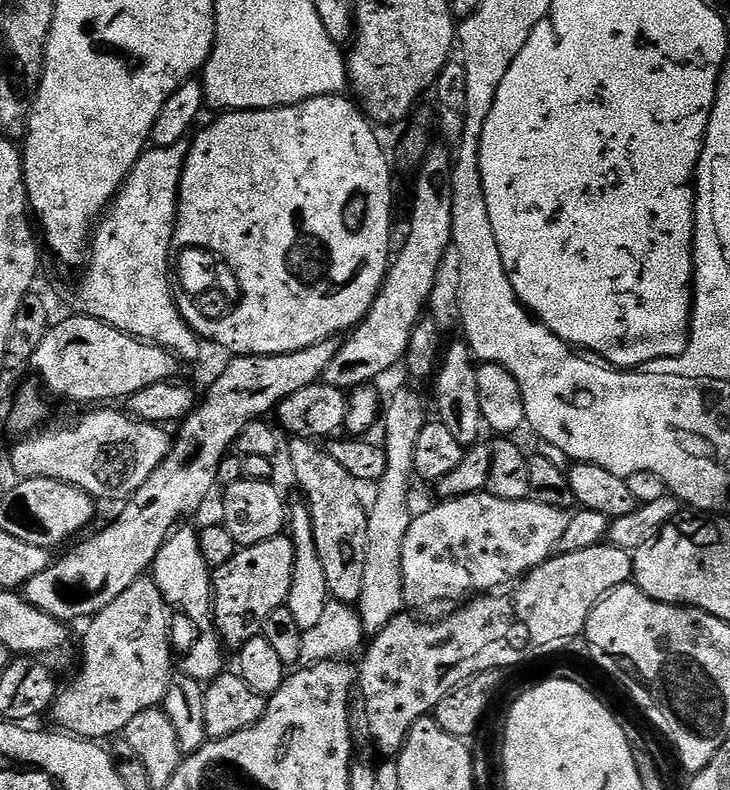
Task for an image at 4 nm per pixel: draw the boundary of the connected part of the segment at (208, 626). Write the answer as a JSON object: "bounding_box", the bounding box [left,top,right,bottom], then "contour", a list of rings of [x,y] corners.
{"bounding_box":[150,527,225,682],"contour":[[[177,527],[176,531],[166,538],[162,550],[158,550],[156,561],[152,563],[150,569],[151,579],[156,581],[158,590],[163,594],[169,605],[180,604],[182,611],[188,615],[188,620],[197,628],[204,632],[192,644],[192,649],[188,652],[188,657],[184,660],[183,675],[194,678],[201,682],[210,682],[215,676],[219,676],[225,671],[224,664],[225,649],[222,641],[216,635],[214,621],[212,619],[212,573],[213,569],[208,567],[206,558],[202,558],[202,546],[200,545],[200,533],[194,527]]]}

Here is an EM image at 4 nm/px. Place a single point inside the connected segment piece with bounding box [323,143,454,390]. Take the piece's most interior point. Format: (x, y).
(380, 340)

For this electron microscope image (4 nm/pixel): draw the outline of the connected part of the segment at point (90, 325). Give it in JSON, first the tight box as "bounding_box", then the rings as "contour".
{"bounding_box":[31,314,181,406],"contour":[[[71,314],[49,327],[46,338],[34,350],[31,367],[40,375],[39,383],[49,393],[73,400],[76,404],[96,406],[101,402],[123,401],[155,384],[177,379],[181,361],[175,352],[147,340],[127,336],[122,330],[83,314]]]}

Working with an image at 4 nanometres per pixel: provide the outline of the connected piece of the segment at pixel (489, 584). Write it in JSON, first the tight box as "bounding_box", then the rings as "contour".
{"bounding_box":[402,490,569,609],"contour":[[[487,490],[473,496],[440,500],[424,513],[413,515],[412,524],[402,538],[402,586],[404,602],[409,609],[428,608],[443,600],[463,601],[473,594],[488,594],[503,589],[533,572],[539,564],[551,560],[568,529],[569,513],[562,508],[546,506],[534,499],[506,502],[494,498]]]}

